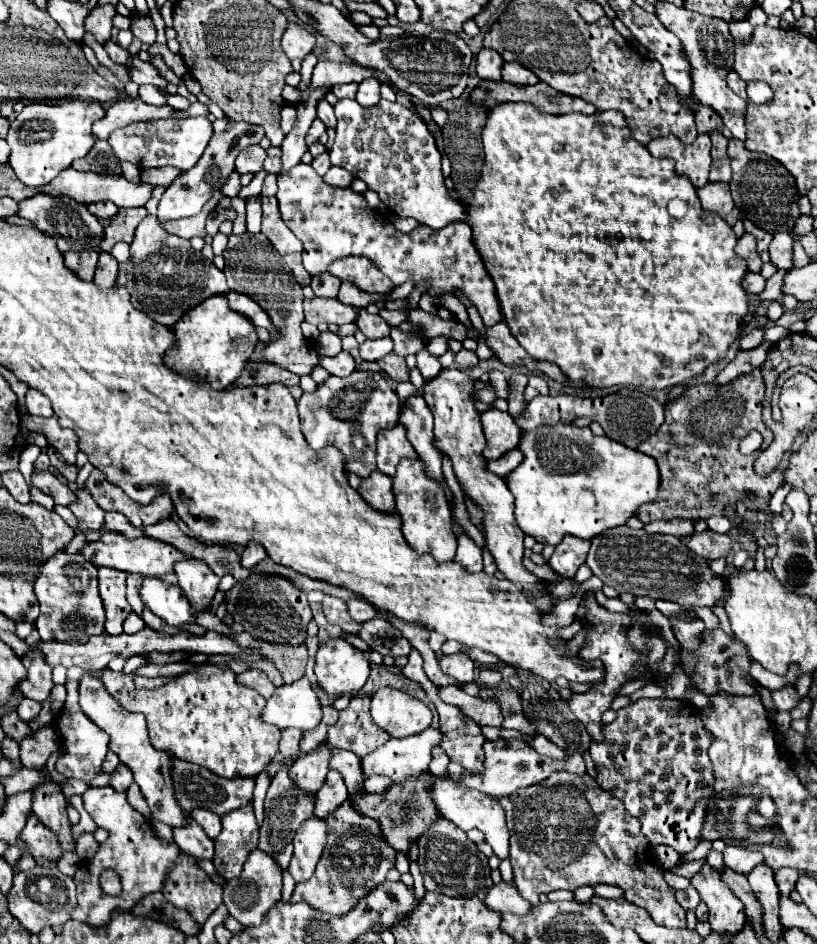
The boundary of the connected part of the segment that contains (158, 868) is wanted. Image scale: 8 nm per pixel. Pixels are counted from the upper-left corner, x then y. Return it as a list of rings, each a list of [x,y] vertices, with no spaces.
[[[111,786],[105,788],[89,788],[83,794],[85,800],[85,808],[91,814],[93,822],[99,828],[105,828],[109,832],[109,838],[105,840],[105,850],[107,850],[107,868],[113,868],[119,876],[121,876],[121,884],[123,884],[123,892],[117,896],[119,902],[109,902],[109,914],[113,908],[123,908],[123,910],[131,910],[135,906],[137,900],[141,900],[143,896],[151,894],[151,892],[161,892],[163,884],[169,876],[169,870],[173,868],[173,864],[179,858],[179,848],[173,842],[161,842],[149,820],[145,816],[141,816],[125,798],[125,794],[115,792]]]

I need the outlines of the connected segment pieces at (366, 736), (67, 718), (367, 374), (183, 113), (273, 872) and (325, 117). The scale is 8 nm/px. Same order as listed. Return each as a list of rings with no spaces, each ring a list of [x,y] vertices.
[[[355,696],[349,708],[339,712],[337,724],[329,728],[327,732],[329,744],[335,744],[335,748],[351,750],[359,758],[383,746],[391,736],[383,728],[373,724],[369,704],[371,704],[369,696]]]
[[[67,680],[65,682],[67,688],[67,700],[63,706],[63,712],[57,716],[55,720],[55,728],[61,736],[61,756],[59,757],[55,769],[58,773],[63,774],[67,778],[76,778],[83,780],[83,782],[91,782],[97,774],[101,774],[101,766],[103,760],[107,756],[107,744],[109,744],[109,736],[97,728],[79,708],[79,694],[77,694],[77,682]]]
[[[355,370],[351,376],[329,376],[315,392],[305,392],[297,404],[301,430],[313,450],[327,442],[345,454],[345,470],[369,476],[375,470],[375,436],[383,428],[391,428],[399,420],[399,398],[391,382],[381,372]]]
[[[201,102],[191,104],[187,110],[181,110],[173,116],[175,119],[185,119],[189,117],[206,117],[209,114],[209,110],[206,105]]]
[[[255,848],[243,866],[239,884],[225,884],[223,902],[229,914],[235,920],[239,920],[243,926],[257,926],[261,924],[267,910],[277,900],[281,900],[281,888],[283,888],[283,870],[279,868],[279,864],[275,864],[271,856],[267,856],[267,852],[259,852],[259,848]]]
[[[323,98],[317,104],[317,116],[325,122],[325,126],[335,126],[335,114],[333,114],[333,106]]]

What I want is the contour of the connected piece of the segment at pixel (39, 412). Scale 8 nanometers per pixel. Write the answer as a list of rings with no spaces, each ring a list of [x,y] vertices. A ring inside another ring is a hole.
[[[29,388],[25,400],[27,400],[27,410],[29,410],[29,414],[33,414],[33,416],[51,416],[51,414],[53,414],[51,402],[49,402],[39,390]]]

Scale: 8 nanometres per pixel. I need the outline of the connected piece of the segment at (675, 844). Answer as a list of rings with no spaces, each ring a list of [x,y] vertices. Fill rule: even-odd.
[[[639,698],[629,706],[617,710],[617,716],[611,724],[603,726],[601,742],[591,740],[589,754],[597,768],[597,784],[603,790],[609,790],[615,798],[623,800],[627,812],[639,818],[643,824],[643,834],[647,840],[657,844],[667,844],[679,854],[691,852],[703,834],[707,804],[713,796],[715,776],[711,772],[711,760],[707,756],[707,744],[711,744],[711,732],[703,728],[699,712],[683,702],[669,698]]]

